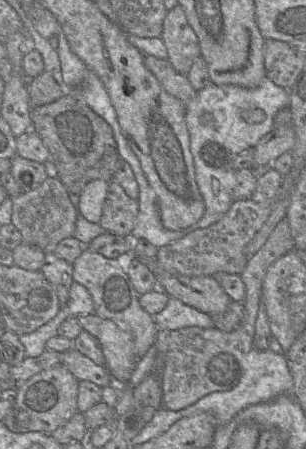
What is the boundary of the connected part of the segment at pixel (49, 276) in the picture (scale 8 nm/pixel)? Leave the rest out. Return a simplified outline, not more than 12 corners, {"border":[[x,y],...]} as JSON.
{"border":[[45,253],[40,271],[53,286],[61,305],[74,281],[72,264]]}

